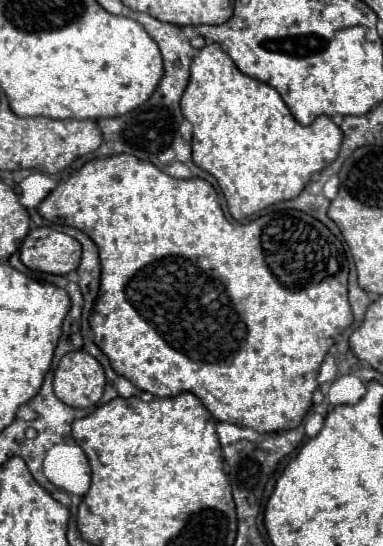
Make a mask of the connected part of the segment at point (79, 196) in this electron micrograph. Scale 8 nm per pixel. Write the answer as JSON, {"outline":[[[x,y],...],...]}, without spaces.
{"outline":[[[113,155],[107,159],[93,159],[85,163],[79,173],[71,175],[67,181],[59,183],[37,207],[39,215],[51,223],[71,225],[89,235],[101,259],[101,287],[95,301],[95,307],[89,317],[95,345],[109,357],[113,371],[121,377],[127,377],[135,387],[155,395],[155,397],[173,397],[183,391],[197,395],[203,405],[211,411],[217,421],[229,421],[241,427],[251,427],[257,433],[271,433],[283,429],[295,429],[301,425],[303,417],[311,407],[313,389],[317,389],[317,373],[321,361],[325,359],[333,337],[345,331],[353,323],[353,313],[347,301],[347,275],[349,265],[341,241],[315,217],[309,217],[301,211],[279,211],[271,215],[257,217],[249,223],[233,225],[225,219],[217,191],[205,179],[175,179],[157,169],[153,163],[139,161],[133,155]]]}

